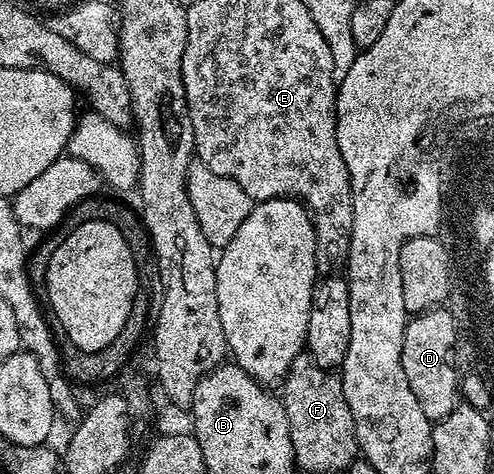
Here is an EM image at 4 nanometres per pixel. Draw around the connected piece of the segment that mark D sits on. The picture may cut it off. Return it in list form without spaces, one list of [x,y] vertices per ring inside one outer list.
[[[438,307],[429,309],[425,313],[410,316],[405,323],[405,334],[403,335],[403,375],[407,375],[407,387],[411,387],[411,395],[419,402],[423,415],[434,423],[443,420],[459,404],[459,382],[453,374],[453,334],[454,318],[448,308]]]

